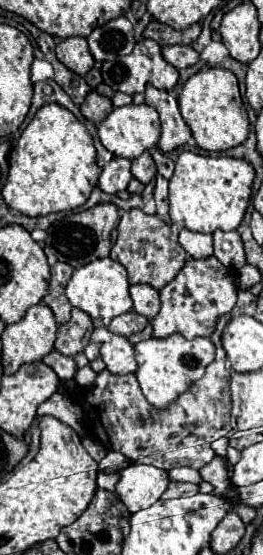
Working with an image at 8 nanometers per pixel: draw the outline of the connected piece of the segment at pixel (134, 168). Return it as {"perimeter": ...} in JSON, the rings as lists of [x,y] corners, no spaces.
{"perimeter":[[[145,152],[145,154],[141,154],[139,158],[133,160],[133,164],[131,164],[131,174],[133,174],[133,178],[137,178],[141,184],[149,184],[149,182],[155,178],[157,170],[155,170],[155,162],[153,162],[153,158],[151,158],[149,152]]]}

